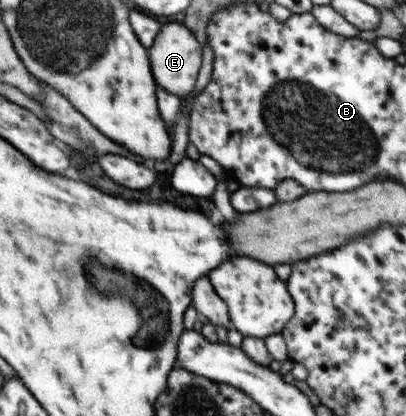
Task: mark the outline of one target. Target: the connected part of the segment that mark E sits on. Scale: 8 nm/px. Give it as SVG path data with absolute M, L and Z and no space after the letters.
M167 23L159 30L148 49L151 72L159 88L179 98L187 98L193 91L202 64L202 48L189 28L183 23Z

